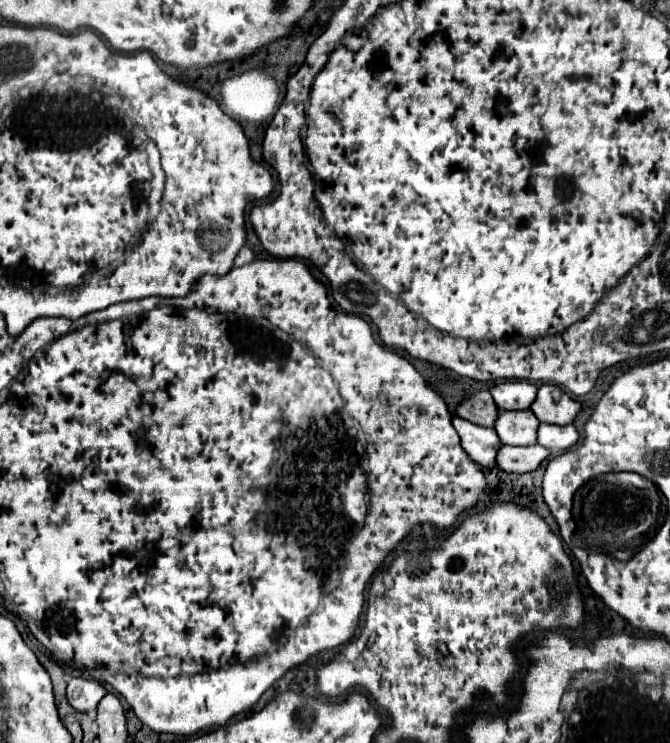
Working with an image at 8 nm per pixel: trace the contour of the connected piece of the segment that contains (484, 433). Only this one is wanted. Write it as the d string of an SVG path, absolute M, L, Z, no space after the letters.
M454 417L452 423L462 439L462 449L480 467L496 467L496 453L502 447L502 443L498 441L498 433L494 433L494 429L478 427L460 417Z

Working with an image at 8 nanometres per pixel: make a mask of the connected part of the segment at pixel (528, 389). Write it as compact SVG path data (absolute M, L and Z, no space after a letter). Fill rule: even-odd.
M506 381L490 389L496 405L504 411L524 411L530 409L538 387L528 381Z

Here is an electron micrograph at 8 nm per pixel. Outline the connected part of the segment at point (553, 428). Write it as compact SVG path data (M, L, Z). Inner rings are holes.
M542 423L538 427L538 445L550 449L552 453L562 453L580 441L580 433L576 425L548 425Z

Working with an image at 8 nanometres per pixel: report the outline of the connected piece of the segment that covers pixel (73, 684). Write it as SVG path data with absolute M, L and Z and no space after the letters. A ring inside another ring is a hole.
M72 677L68 681L68 703L76 711L92 711L98 707L100 699L106 695L106 689L92 679L82 679L82 677Z

